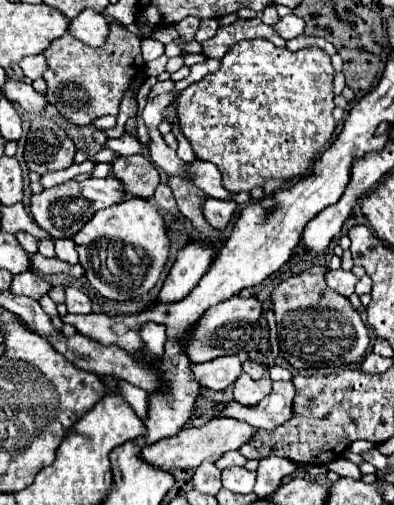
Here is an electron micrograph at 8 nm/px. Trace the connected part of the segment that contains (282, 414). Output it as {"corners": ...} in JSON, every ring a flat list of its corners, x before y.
{"corners":[[275,381,273,391,255,407,245,407,235,401,227,403,223,417,233,417,239,421,247,421,257,429,275,429,283,425,293,415,293,397,295,387,291,381]]}

